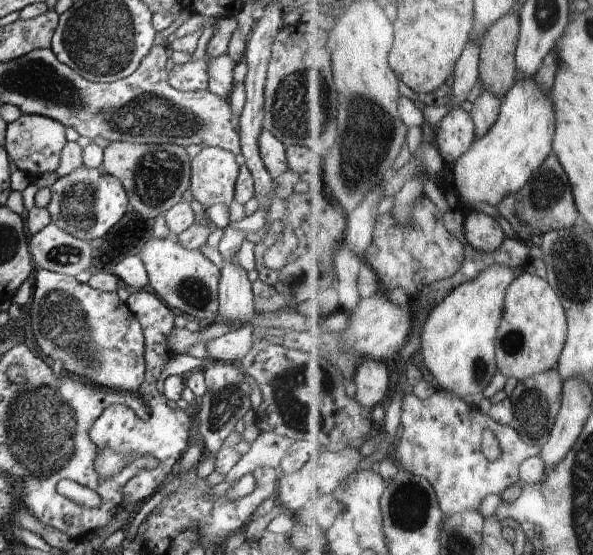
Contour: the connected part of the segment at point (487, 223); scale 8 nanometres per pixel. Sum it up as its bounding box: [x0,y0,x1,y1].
[463,211,508,251]

